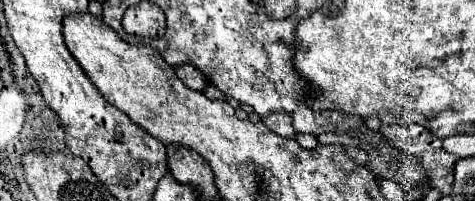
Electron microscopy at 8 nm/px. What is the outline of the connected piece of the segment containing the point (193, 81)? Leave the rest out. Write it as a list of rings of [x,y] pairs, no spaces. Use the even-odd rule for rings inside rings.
[[[177,66],[177,68],[175,68],[175,74],[177,74],[179,80],[181,80],[187,88],[191,88],[191,90],[203,92],[203,88],[207,86],[207,80],[201,76],[201,72],[197,72],[197,68]]]

